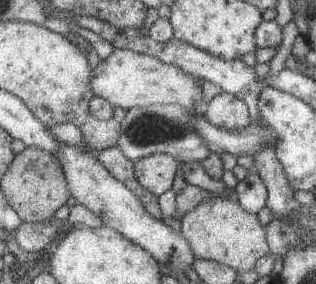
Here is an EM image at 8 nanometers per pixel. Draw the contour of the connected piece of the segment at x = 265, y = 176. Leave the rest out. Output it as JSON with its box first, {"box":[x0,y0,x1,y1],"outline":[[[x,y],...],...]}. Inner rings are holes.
{"box":[254,147,300,219],"outline":[[[264,147],[260,153],[254,155],[257,161],[256,171],[267,184],[269,201],[267,207],[274,211],[278,219],[286,219],[294,209],[300,207],[300,203],[294,197],[295,190],[292,189],[288,176],[283,169],[276,154],[276,147]]]}

